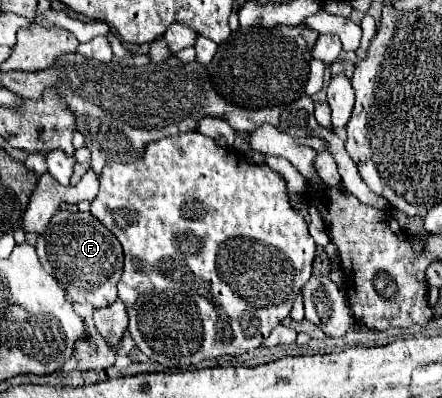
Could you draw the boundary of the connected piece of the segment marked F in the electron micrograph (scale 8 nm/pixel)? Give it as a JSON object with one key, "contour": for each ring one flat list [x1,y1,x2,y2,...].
{"contour":[[59,211,49,223,45,239,53,275,73,303,89,303,101,309,117,301,117,283,123,275,123,247,99,219,91,213]]}

